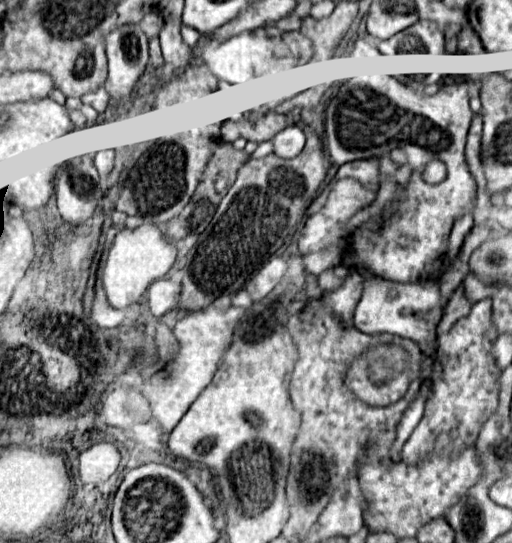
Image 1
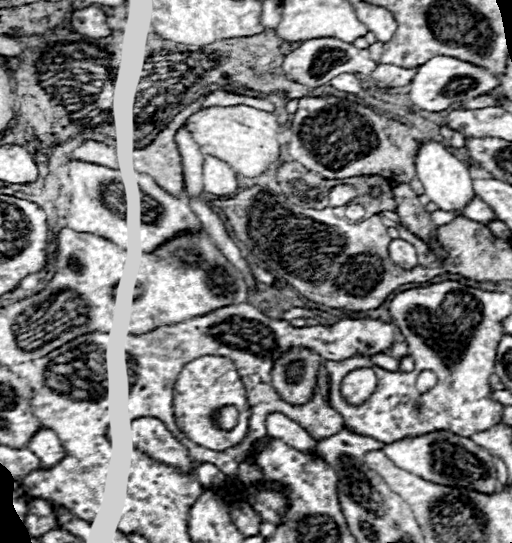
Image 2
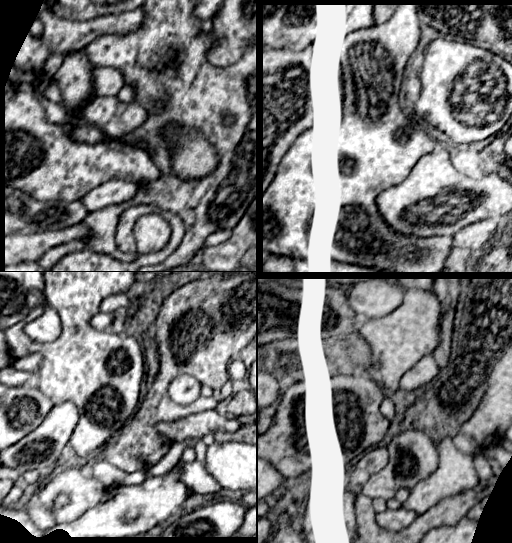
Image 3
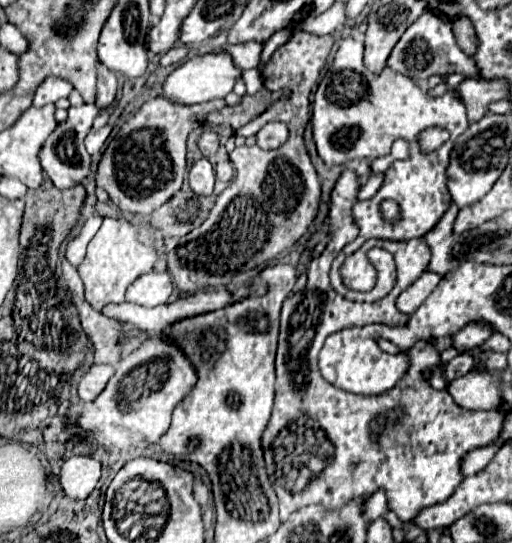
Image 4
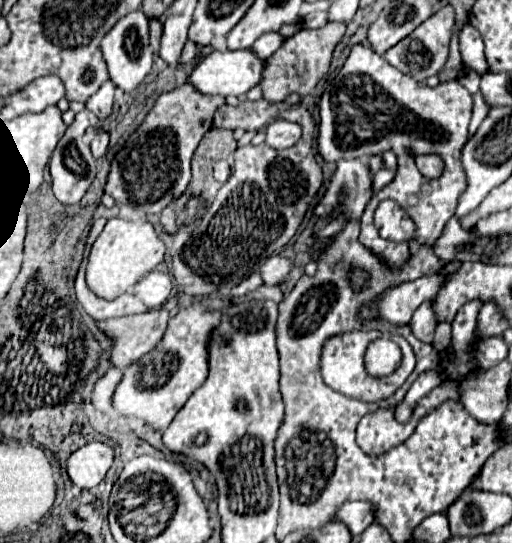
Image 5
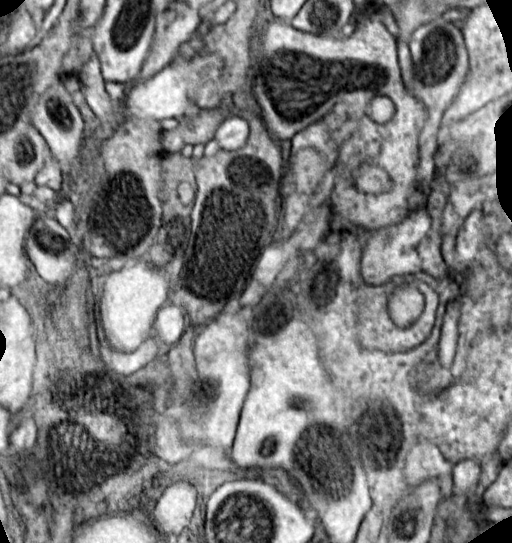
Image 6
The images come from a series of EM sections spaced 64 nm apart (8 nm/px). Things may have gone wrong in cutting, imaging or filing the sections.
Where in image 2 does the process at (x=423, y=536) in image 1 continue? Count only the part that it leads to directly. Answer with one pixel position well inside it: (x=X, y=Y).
(x=40, y=519)

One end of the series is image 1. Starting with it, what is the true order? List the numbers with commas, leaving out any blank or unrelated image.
1, 6, 5, 2, 4, 3

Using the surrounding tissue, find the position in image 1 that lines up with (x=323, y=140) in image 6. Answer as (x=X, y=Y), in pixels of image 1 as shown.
(x=368, y=178)

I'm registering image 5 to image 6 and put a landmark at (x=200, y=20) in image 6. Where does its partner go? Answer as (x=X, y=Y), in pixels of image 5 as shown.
(x=298, y=17)

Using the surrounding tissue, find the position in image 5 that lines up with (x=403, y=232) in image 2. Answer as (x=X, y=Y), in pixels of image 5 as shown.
(x=257, y=129)

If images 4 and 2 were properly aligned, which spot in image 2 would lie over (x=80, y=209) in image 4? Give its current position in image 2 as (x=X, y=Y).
(x=274, y=86)

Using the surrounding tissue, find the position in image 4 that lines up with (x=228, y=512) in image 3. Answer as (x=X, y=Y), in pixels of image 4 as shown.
(x=186, y=34)

